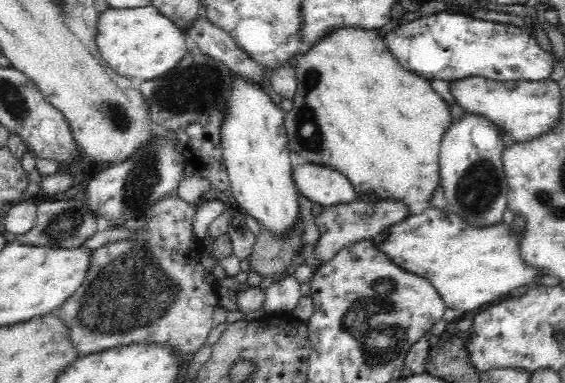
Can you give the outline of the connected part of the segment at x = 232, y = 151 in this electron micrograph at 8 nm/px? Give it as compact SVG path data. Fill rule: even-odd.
M231 76L230 95L227 97L225 121L222 122L221 138L230 190L234 206L252 216L259 226L274 234L285 233L299 216L299 195L292 179L289 147L284 128L284 111L271 101L260 85L245 80L244 77Z

